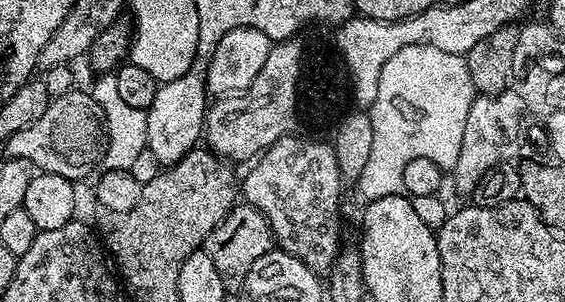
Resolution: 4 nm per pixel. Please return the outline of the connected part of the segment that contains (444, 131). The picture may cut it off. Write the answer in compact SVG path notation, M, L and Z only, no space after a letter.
M407 45L399 49L377 74L377 96L373 106L368 108L373 130L371 153L355 184L356 190L361 190L362 200L378 199L391 194L389 182L392 179L393 182L401 180L403 165L407 165L407 161L415 161L415 157L427 157L435 161L442 172L449 173L458 160L463 127L474 98L473 82L462 56L443 53L443 49L435 49L431 45Z

